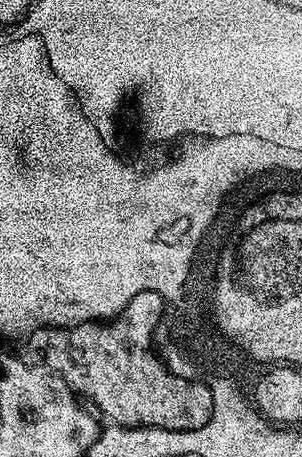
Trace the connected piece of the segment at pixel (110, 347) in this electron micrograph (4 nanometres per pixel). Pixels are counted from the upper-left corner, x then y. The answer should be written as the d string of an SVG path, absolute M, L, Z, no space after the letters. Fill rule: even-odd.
M157 295L137 296L110 321L30 332L18 347L17 355L27 365L43 365L56 372L69 388L86 401L91 400L99 408L98 413L107 416L116 427L174 430L201 426L205 424L205 388L195 384L189 388L183 380L165 374L160 357L150 351L155 330L158 331L163 320L160 308Z

